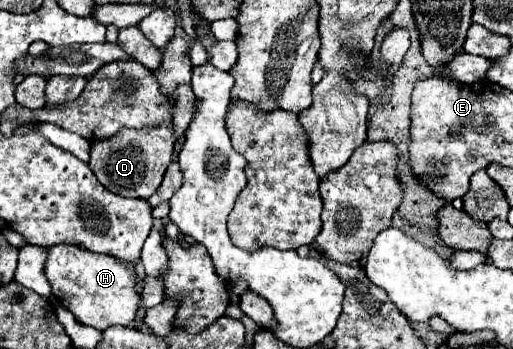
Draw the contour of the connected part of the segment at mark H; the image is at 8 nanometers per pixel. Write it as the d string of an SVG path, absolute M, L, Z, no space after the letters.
M52 246L48 248L48 260L44 272L52 284L52 294L82 322L98 330L106 330L114 324L130 326L138 312L140 294L136 290L136 276L118 258L108 254L96 254L78 246Z

